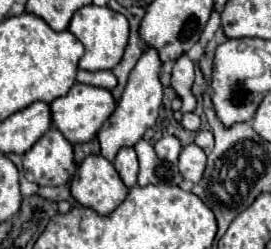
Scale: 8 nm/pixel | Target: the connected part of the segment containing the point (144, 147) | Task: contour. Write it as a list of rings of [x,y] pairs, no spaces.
[[[138,141],[134,145],[134,151],[138,155],[140,173],[138,173],[138,185],[158,185],[158,183],[180,183],[180,173],[174,165],[168,161],[160,161],[154,153],[154,147],[148,141]]]

